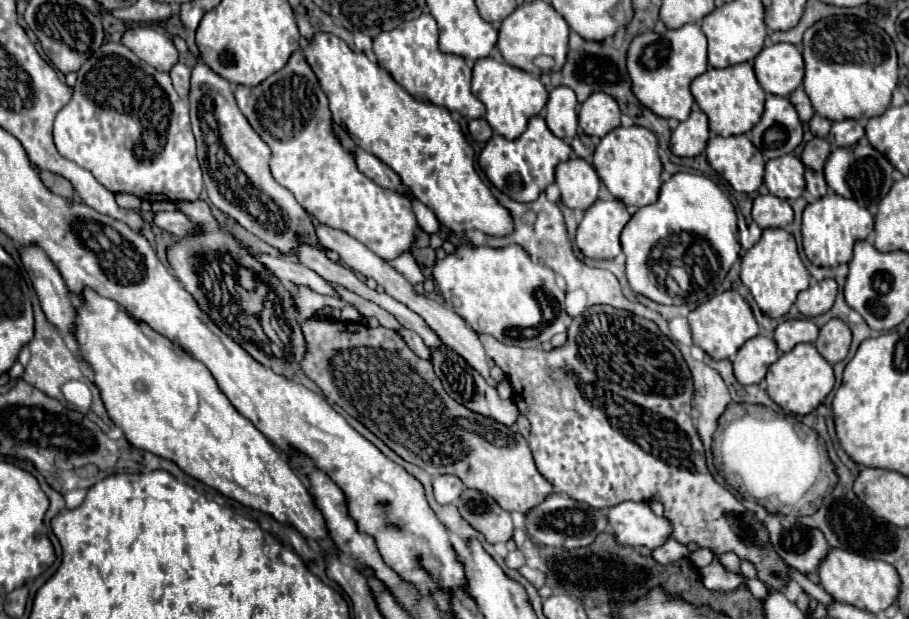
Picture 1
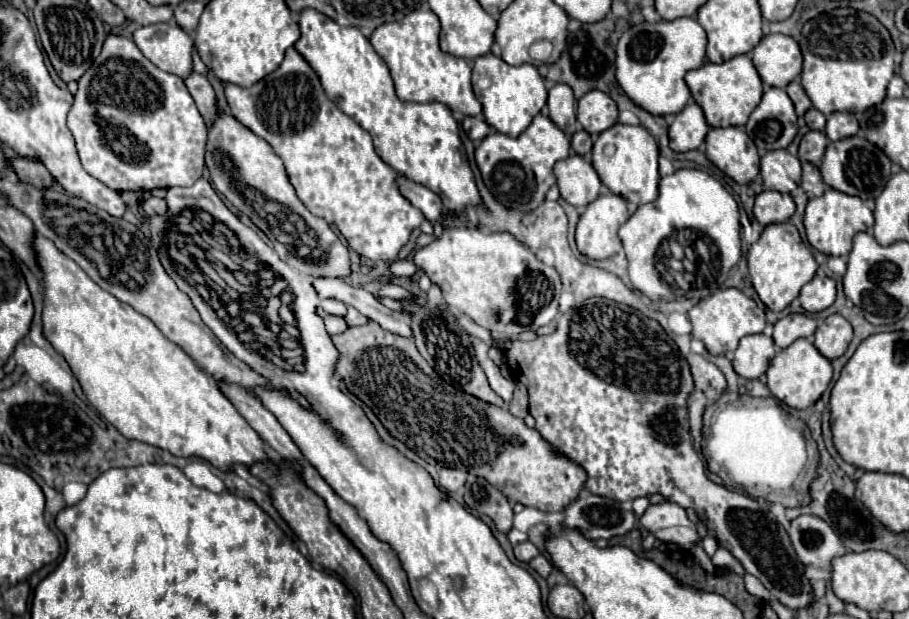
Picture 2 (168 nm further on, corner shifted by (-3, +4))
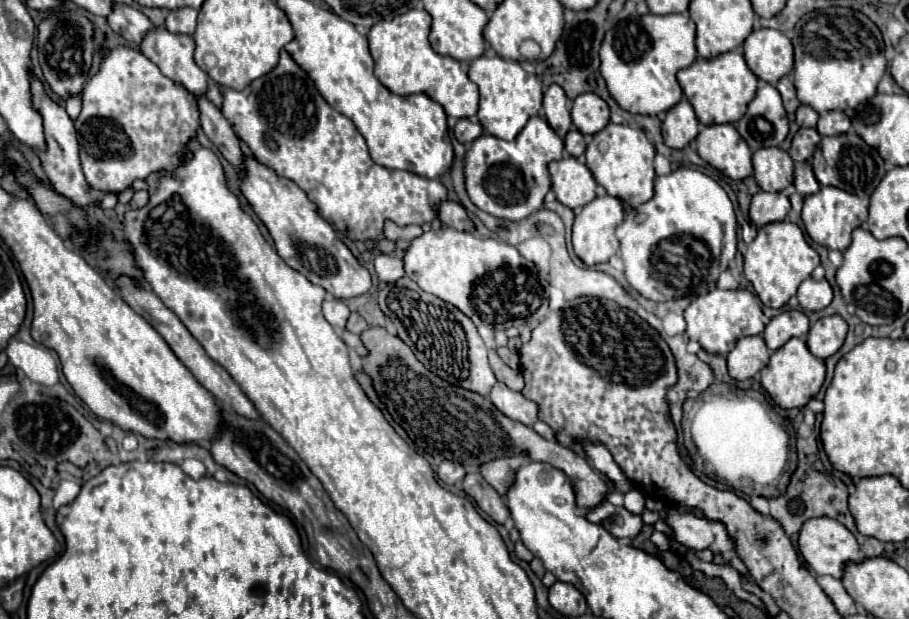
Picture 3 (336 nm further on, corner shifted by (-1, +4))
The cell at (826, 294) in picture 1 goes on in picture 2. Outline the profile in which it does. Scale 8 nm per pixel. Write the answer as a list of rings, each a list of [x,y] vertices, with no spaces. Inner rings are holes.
[[[815,276],[801,288],[799,302],[807,312],[821,312],[835,302],[835,282],[829,276]]]

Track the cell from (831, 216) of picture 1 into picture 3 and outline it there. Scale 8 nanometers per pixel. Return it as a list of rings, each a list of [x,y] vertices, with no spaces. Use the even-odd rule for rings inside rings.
[[[823,186],[817,194],[807,196],[803,204],[803,224],[807,234],[811,236],[813,242],[829,250],[843,252],[851,244],[851,232],[859,228],[865,220],[867,220],[867,204],[859,196],[849,194],[835,186]]]

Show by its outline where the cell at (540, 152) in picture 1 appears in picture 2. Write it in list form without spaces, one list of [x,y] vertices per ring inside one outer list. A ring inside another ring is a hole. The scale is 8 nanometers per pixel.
[[[537,114],[531,126],[517,138],[501,132],[491,132],[475,150],[475,162],[487,190],[509,210],[531,212],[543,200],[547,190],[555,184],[553,164],[569,156],[569,138],[543,114]]]

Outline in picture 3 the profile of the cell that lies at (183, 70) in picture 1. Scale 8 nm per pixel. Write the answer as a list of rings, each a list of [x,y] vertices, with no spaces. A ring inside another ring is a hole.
[[[205,94],[197,96],[197,104],[199,104],[199,112],[201,112],[201,128],[203,128],[203,132],[219,148],[219,152],[235,168],[239,168],[243,164],[241,162],[243,150],[241,150],[239,138],[235,136],[231,124],[225,120],[225,116],[221,114],[221,110]]]

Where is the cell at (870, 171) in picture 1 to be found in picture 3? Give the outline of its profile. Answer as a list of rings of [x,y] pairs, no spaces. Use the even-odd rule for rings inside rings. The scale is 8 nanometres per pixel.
[[[849,130],[841,136],[821,138],[821,148],[813,154],[813,172],[823,186],[835,186],[859,196],[861,200],[867,200],[885,176],[885,164],[875,148],[867,146],[857,132]]]

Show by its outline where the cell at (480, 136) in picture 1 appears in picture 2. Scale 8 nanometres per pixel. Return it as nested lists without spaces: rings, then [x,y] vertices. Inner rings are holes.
[[[467,116],[463,120],[463,130],[471,140],[483,140],[489,134],[489,126],[481,116]]]

